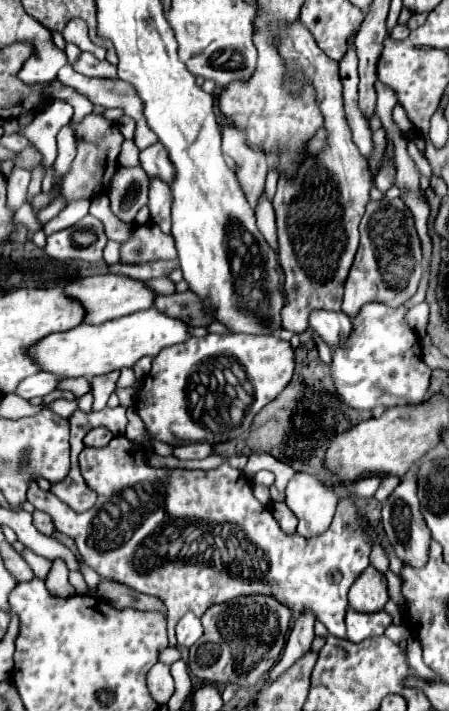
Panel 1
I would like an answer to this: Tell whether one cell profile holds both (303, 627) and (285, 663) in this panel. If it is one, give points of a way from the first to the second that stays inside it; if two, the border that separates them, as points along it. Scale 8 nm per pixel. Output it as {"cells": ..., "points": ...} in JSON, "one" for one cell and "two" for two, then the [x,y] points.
{"cells":"one","points":[[294,643]]}

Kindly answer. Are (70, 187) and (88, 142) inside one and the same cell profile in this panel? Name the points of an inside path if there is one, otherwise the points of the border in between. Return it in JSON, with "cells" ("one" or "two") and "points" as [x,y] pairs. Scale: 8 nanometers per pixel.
{"cells":"one","points":[[88,166]]}

